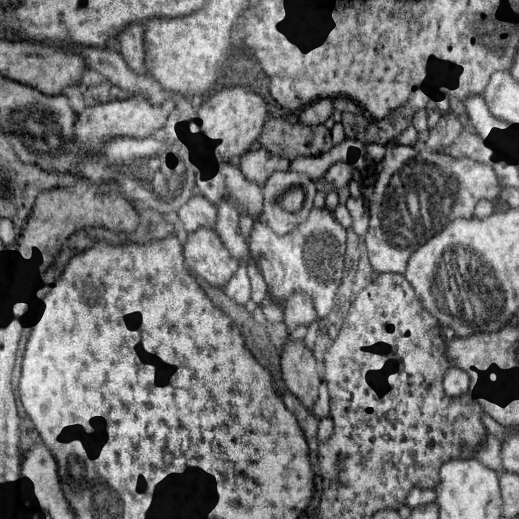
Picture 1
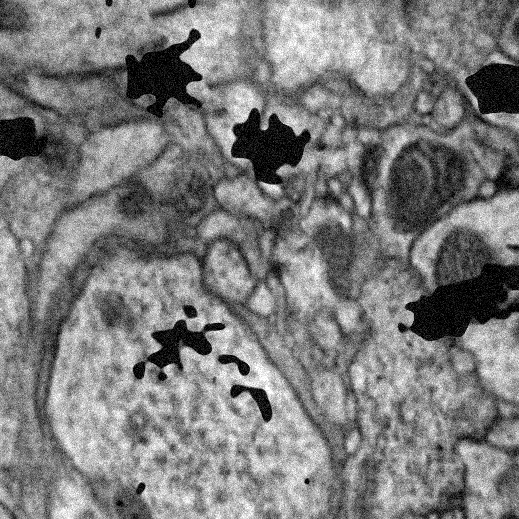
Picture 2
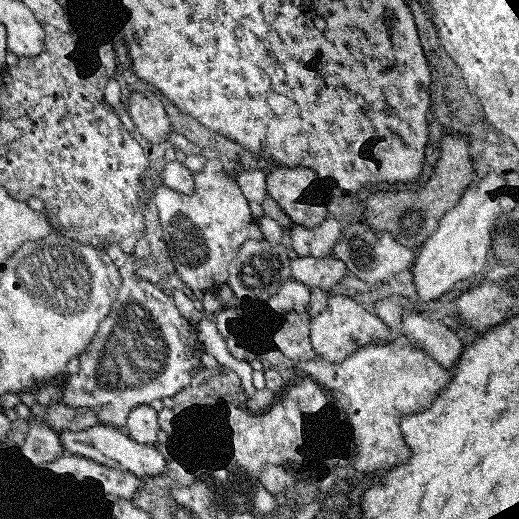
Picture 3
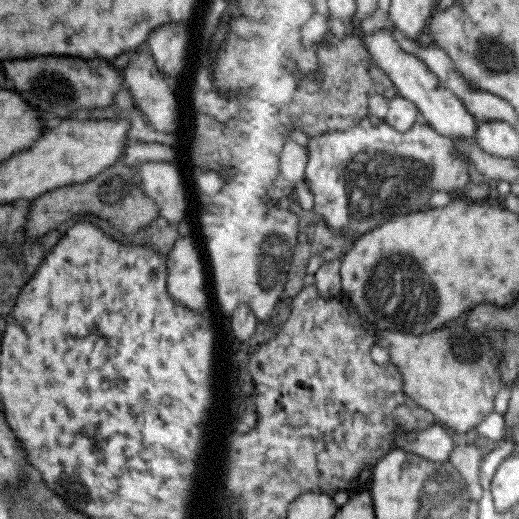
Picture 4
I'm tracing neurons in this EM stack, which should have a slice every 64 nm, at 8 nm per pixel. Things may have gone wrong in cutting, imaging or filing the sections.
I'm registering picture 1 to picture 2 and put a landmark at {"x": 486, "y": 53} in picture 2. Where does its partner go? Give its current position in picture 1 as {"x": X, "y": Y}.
{"x": 489, "y": 72}

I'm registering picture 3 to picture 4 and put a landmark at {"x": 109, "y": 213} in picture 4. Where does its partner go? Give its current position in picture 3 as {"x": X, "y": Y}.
{"x": 398, "y": 205}

